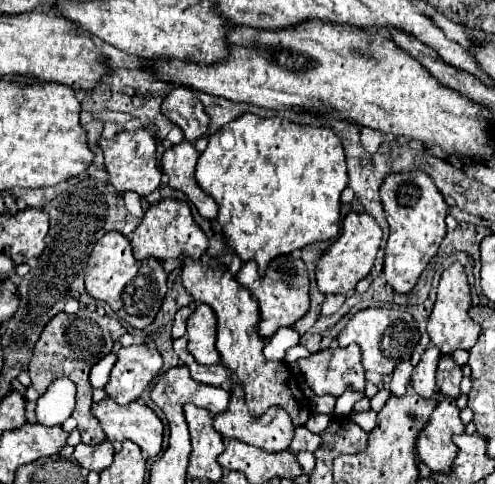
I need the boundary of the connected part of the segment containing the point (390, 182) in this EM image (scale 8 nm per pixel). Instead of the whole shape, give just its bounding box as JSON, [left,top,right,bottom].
[379,172,449,294]

